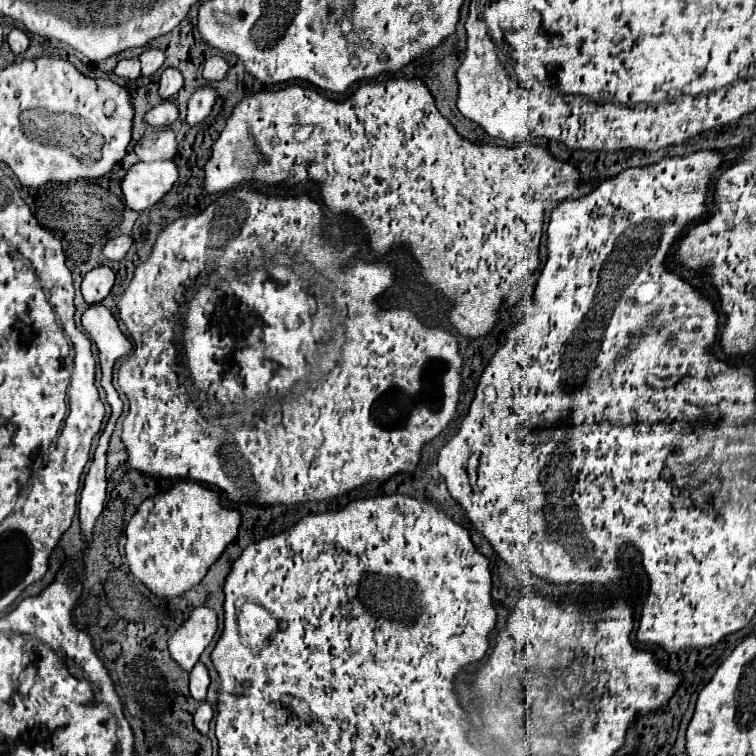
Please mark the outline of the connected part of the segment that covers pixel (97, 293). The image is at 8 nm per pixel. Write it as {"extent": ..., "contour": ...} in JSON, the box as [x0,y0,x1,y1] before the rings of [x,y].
{"extent":[81,267,115,305],"contour":[[[95,267],[95,269],[91,269],[85,275],[83,283],[81,283],[83,299],[89,305],[101,303],[109,295],[109,291],[113,287],[113,281],[115,281],[115,273],[109,267]]]}

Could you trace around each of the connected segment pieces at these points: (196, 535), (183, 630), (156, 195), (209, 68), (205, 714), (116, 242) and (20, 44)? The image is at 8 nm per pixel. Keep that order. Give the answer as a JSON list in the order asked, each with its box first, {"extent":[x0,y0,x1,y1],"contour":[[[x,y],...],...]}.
[{"extent":[125,481,241,597],"contour":[[[175,481],[169,489],[145,499],[125,529],[125,555],[131,573],[161,597],[179,597],[193,589],[207,575],[209,567],[219,559],[223,549],[237,537],[241,527],[241,513],[237,509],[223,509],[219,493],[195,481]]]},{"extent":[169,607,217,671],"contour":[[[197,607],[185,621],[185,625],[181,625],[169,639],[171,657],[185,671],[191,671],[215,633],[217,633],[215,611],[209,607]]]},{"extent":[123,161,179,211],"contour":[[[173,161],[135,163],[123,179],[123,195],[133,211],[145,211],[155,205],[179,179],[177,165]]]},{"extent":[203,57,229,81],"contour":[[[211,57],[209,61],[205,61],[203,77],[207,81],[219,81],[219,79],[225,77],[227,71],[229,71],[229,63],[223,57]]]},{"extent":[193,701,213,735],"contour":[[[203,701],[203,703],[199,705],[195,717],[193,717],[193,723],[195,723],[195,727],[197,727],[203,735],[207,735],[207,731],[209,731],[209,721],[211,721],[211,719],[213,719],[213,709],[211,709],[209,703]]]},{"extent":[103,235,131,261],"contour":[[[121,235],[121,237],[115,237],[115,239],[109,239],[107,245],[103,247],[103,255],[109,259],[109,261],[121,261],[129,247],[131,247],[131,237],[129,235]]]},{"extent":[7,29,29,53],"contour":[[[11,29],[7,35],[7,43],[13,53],[23,53],[29,47],[29,39],[27,39],[25,31],[21,31],[21,29]]]}]

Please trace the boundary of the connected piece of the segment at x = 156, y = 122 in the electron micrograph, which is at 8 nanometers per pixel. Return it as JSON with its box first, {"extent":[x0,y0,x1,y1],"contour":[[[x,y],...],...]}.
{"extent":[145,101,179,129],"contour":[[[163,101],[161,105],[153,107],[153,109],[145,115],[145,121],[147,121],[149,125],[153,125],[153,127],[163,129],[163,127],[169,127],[169,125],[177,119],[177,115],[179,115],[177,105],[175,105],[173,101]]]}

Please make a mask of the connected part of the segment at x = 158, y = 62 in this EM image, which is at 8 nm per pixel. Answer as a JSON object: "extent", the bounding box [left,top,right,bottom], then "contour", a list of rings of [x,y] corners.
{"extent":[139,49,165,77],"contour":[[[147,49],[139,55],[139,61],[141,61],[141,75],[149,77],[165,63],[165,53],[159,49]]]}

